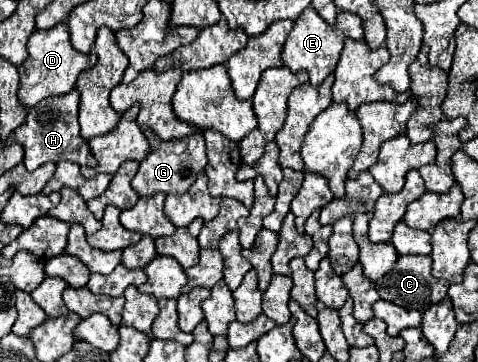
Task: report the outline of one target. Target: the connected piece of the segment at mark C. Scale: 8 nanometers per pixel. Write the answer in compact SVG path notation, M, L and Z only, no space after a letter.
M405 255L397 259L397 265L381 279L375 283L375 289L381 299L391 301L395 305L401 305L405 309L417 309L425 311L435 303L441 303L447 297L447 287L443 279L435 279L431 275L431 257L429 255Z

